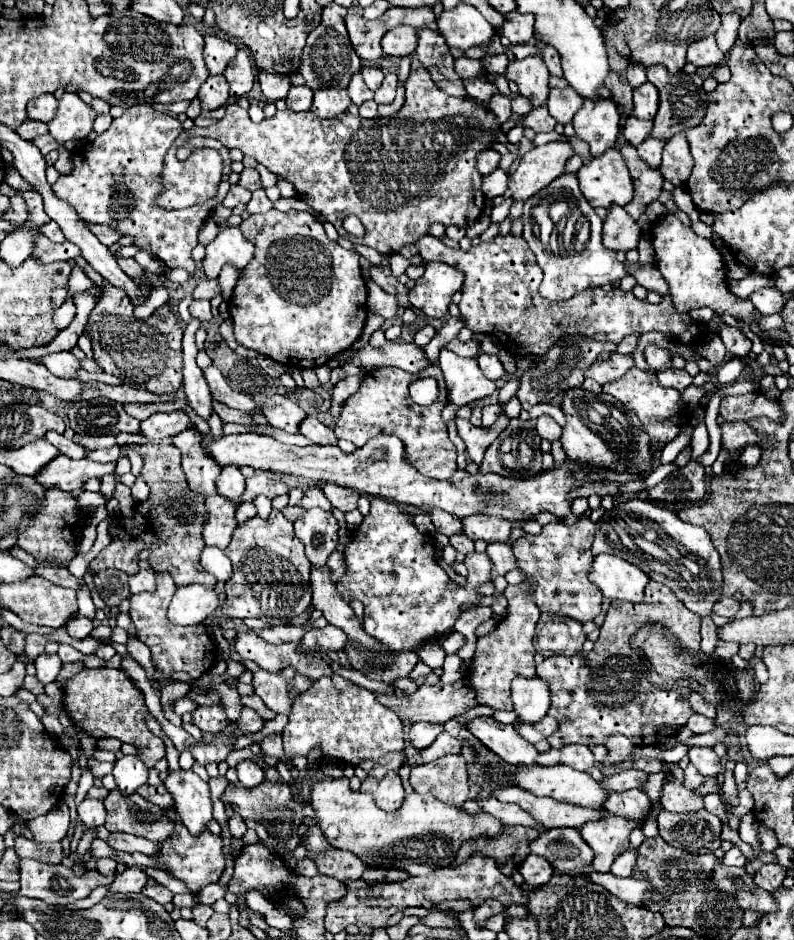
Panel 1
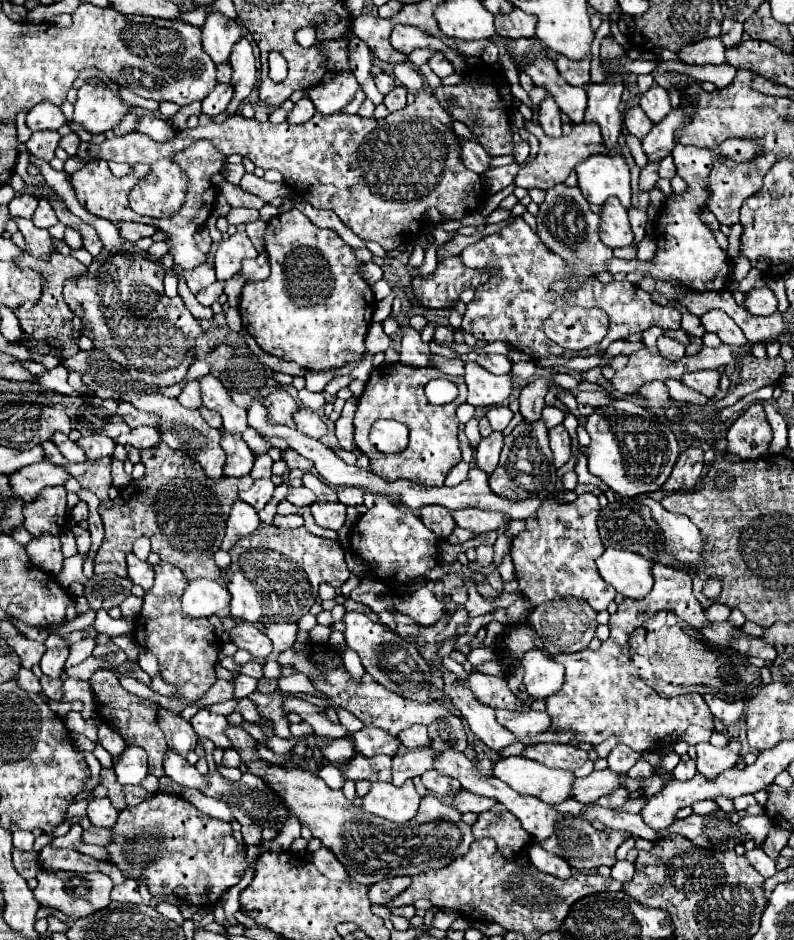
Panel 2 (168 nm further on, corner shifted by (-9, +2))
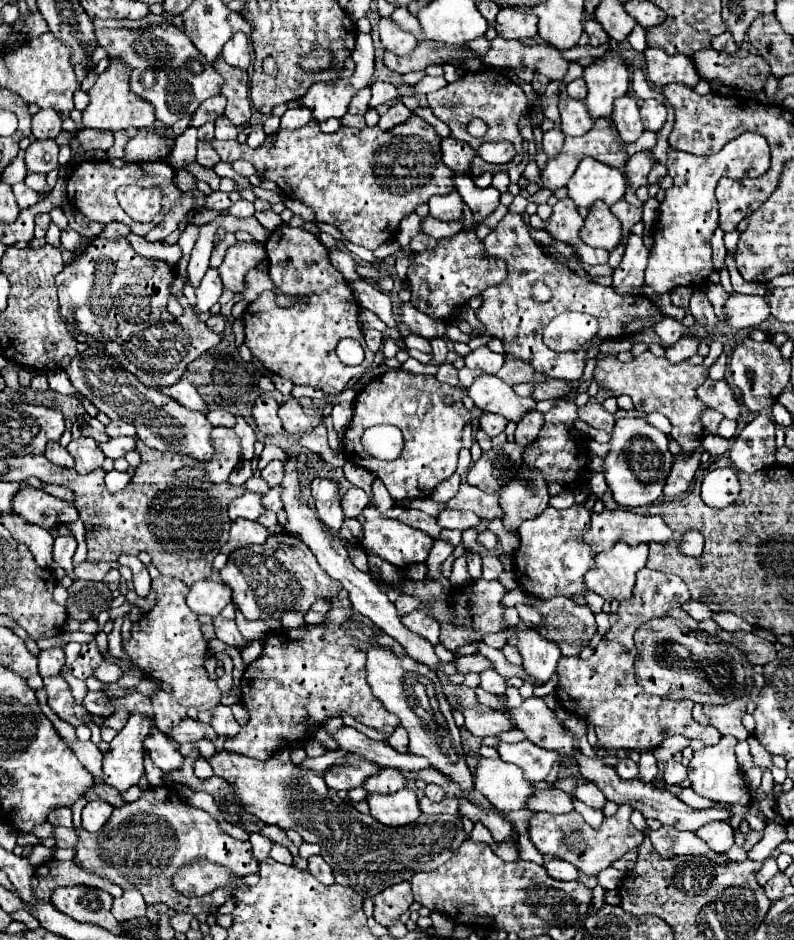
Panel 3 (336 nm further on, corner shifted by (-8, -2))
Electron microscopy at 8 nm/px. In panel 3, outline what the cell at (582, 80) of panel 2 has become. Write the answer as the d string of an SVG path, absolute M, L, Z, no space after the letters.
M576 78L574 82L570 82L566 86L566 92L570 98L578 98L578 100L584 100L586 98L586 82L582 78Z

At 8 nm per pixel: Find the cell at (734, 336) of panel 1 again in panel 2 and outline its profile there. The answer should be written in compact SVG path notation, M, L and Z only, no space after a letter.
M709 310L707 314L701 316L701 322L705 326L707 332L715 332L723 344L731 344L731 346L745 346L749 344L747 338L743 336L741 328L721 310Z

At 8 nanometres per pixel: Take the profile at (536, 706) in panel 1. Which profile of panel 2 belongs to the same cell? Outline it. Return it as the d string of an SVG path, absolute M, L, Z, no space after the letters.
M541 648L529 650L521 658L521 664L525 666L523 684L533 700L547 698L563 686L563 666L547 656Z

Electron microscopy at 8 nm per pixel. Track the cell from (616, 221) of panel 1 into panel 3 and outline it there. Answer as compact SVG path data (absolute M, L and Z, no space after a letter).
M596 202L590 208L588 218L584 220L584 226L580 230L580 238L588 246L614 250L622 242L622 224L620 220L610 212L610 206L604 202Z

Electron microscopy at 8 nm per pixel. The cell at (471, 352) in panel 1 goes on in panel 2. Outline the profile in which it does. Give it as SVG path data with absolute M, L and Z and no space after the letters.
M437 324L433 339L439 345L449 346L453 344L453 332L448 327Z

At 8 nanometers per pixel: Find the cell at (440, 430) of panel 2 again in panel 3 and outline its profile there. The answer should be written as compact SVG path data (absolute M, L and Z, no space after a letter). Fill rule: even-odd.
M400 368L388 370L370 380L356 396L352 424L344 436L344 456L352 464L362 466L378 476L394 500L430 498L432 490L456 472L456 460L462 448L462 428L470 422L470 412L462 404L464 396L464 388L444 386L432 376L410 374ZM446 394L454 396L454 402L450 406L442 402L442 396ZM374 424L394 424L402 428L404 450L394 462L372 458L362 448L360 436L368 426Z

